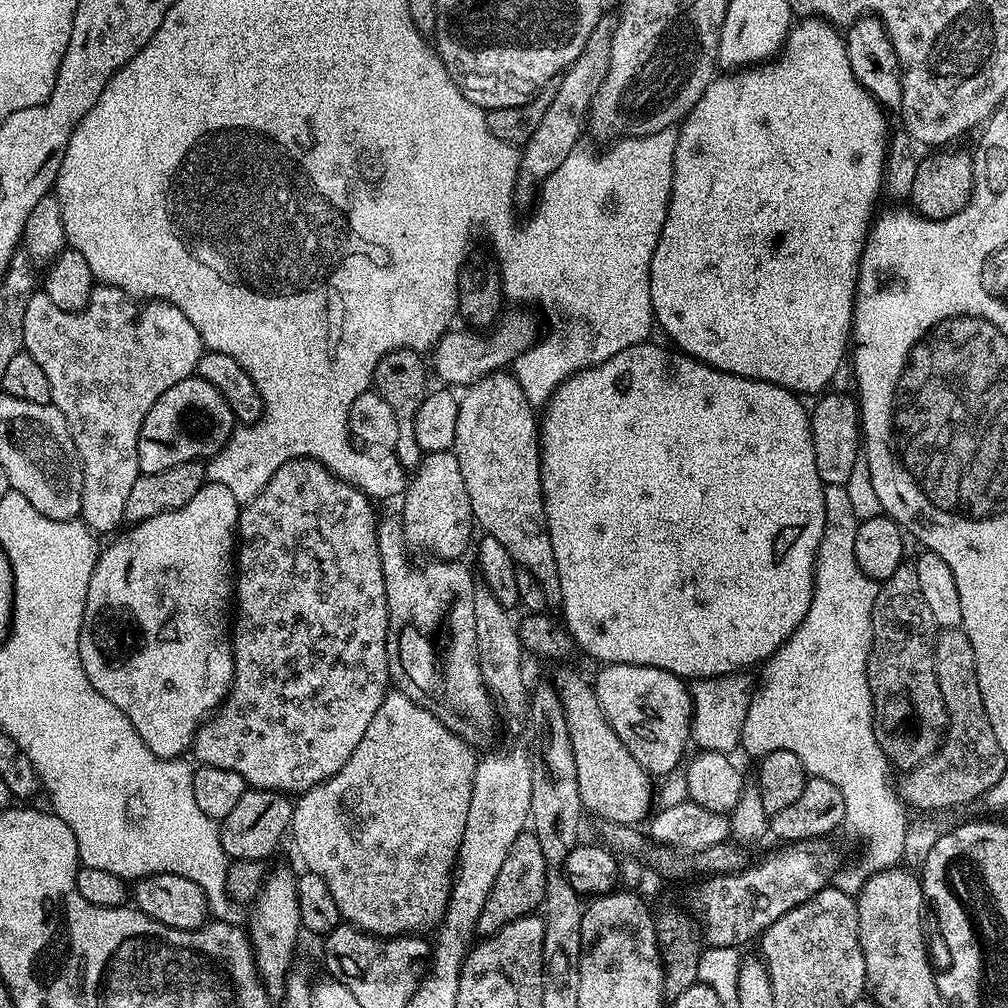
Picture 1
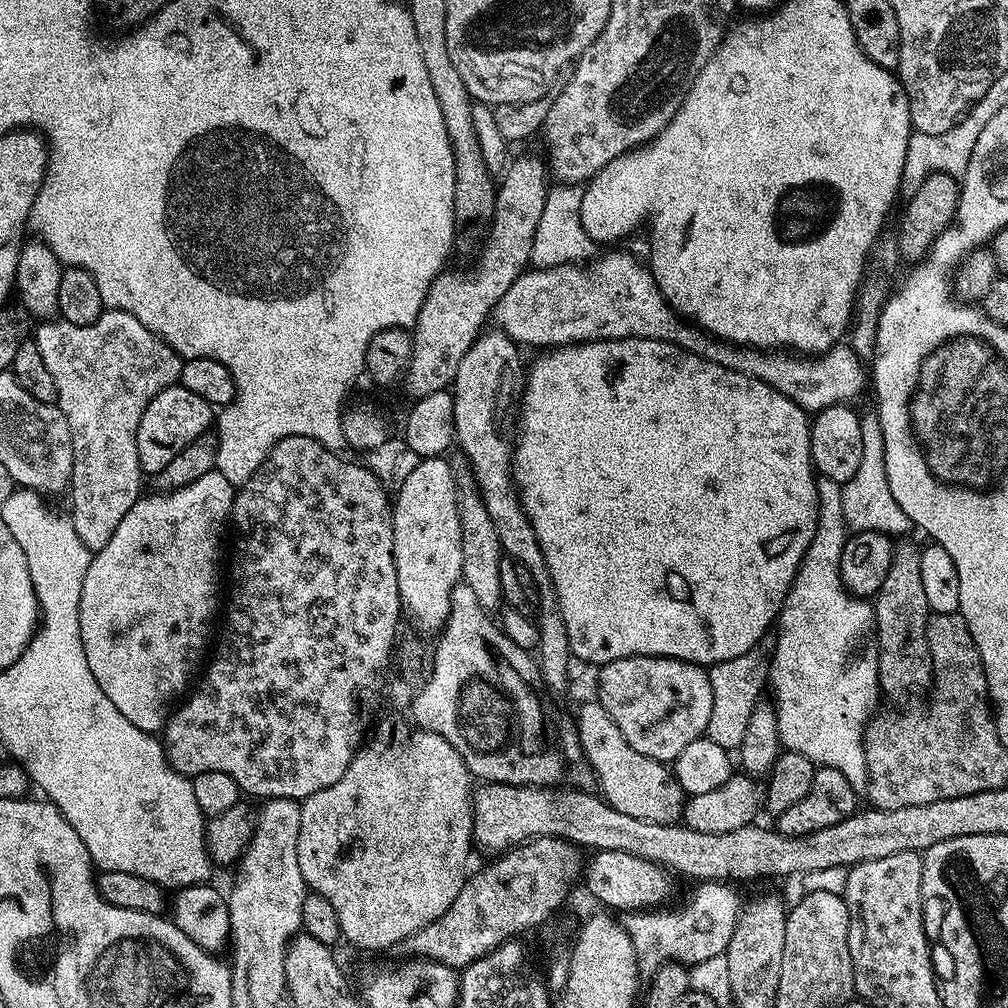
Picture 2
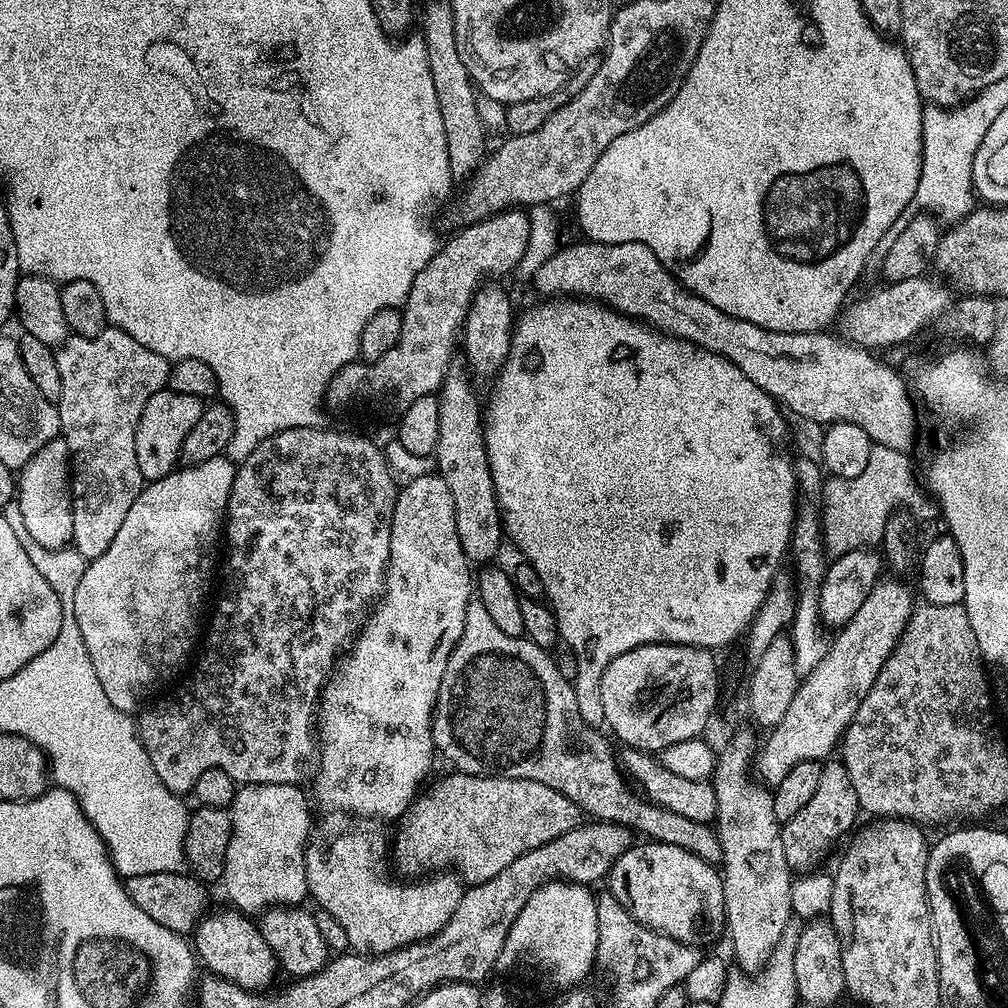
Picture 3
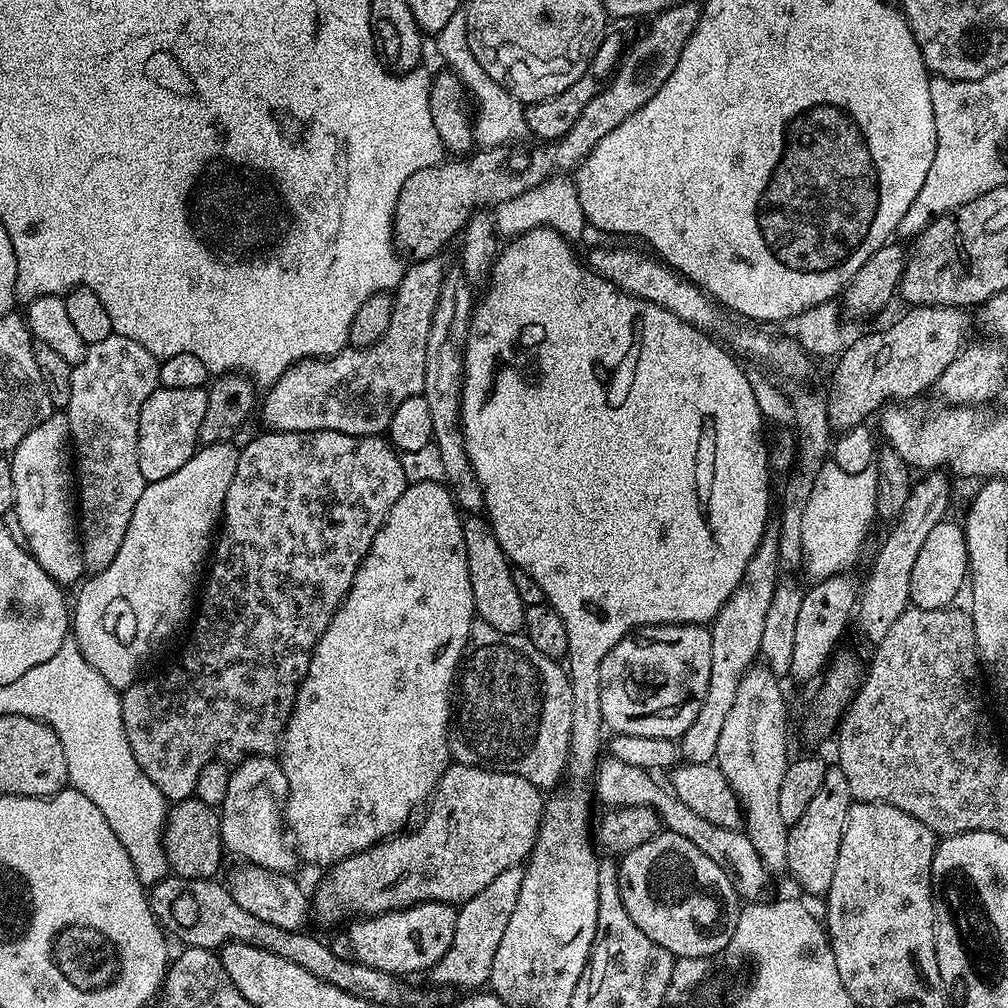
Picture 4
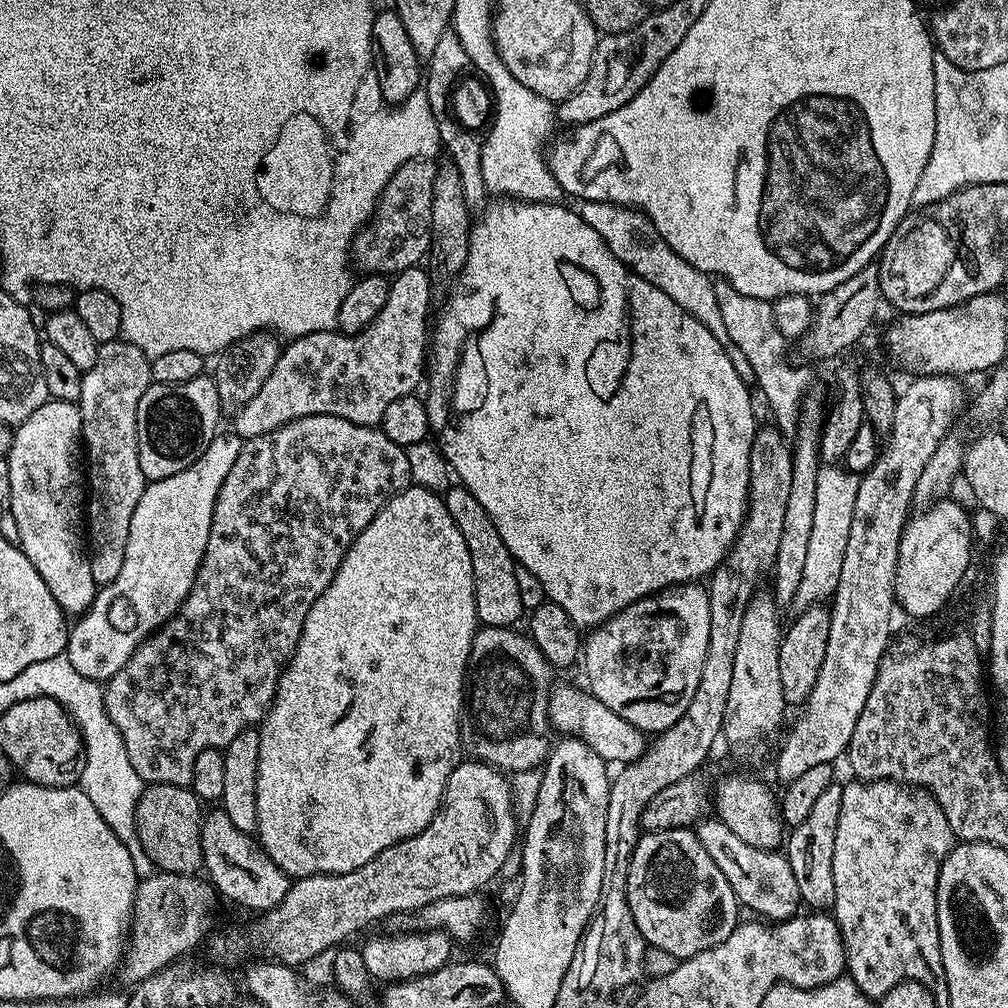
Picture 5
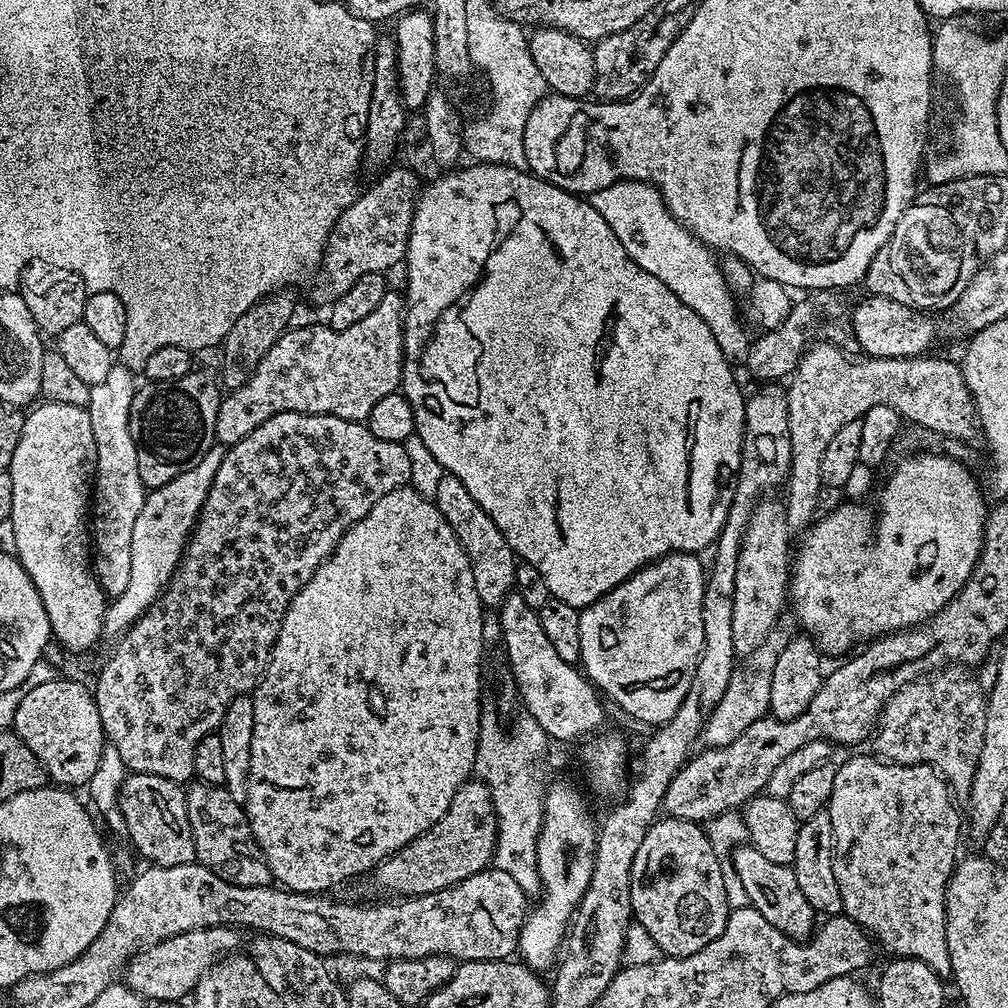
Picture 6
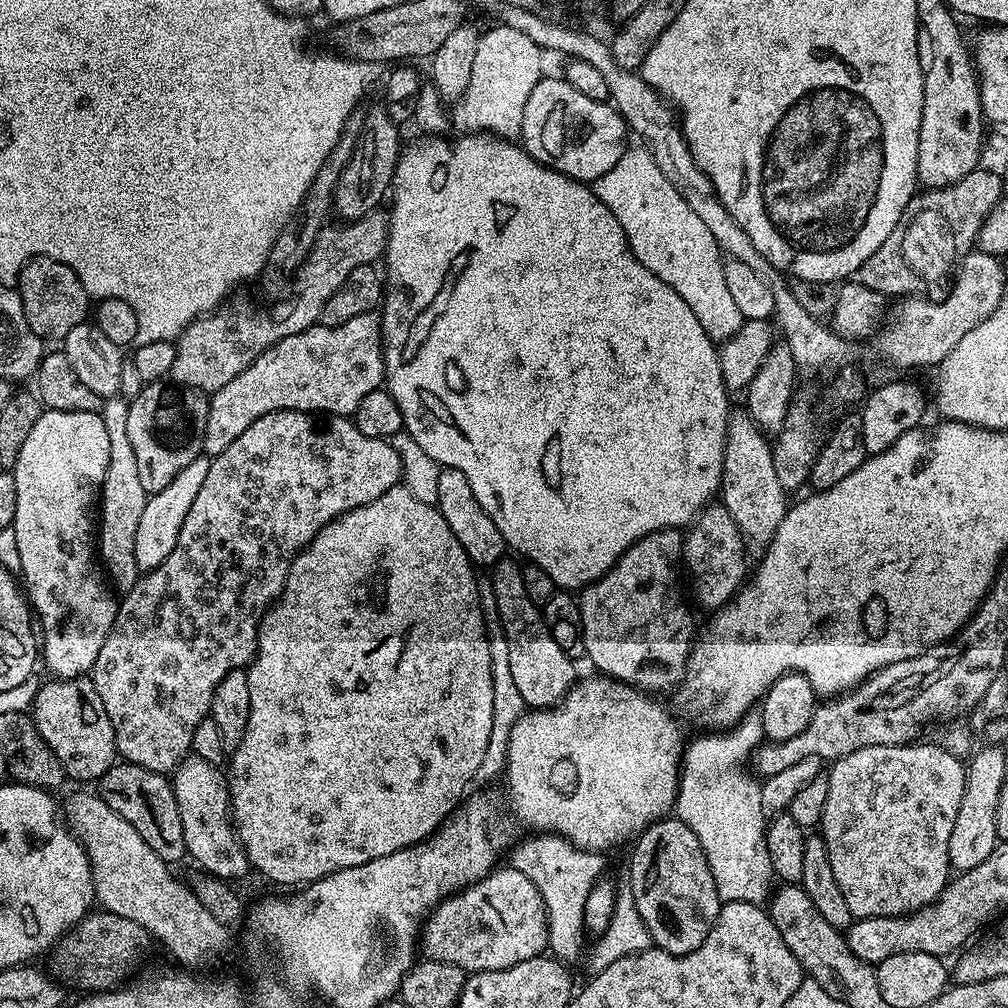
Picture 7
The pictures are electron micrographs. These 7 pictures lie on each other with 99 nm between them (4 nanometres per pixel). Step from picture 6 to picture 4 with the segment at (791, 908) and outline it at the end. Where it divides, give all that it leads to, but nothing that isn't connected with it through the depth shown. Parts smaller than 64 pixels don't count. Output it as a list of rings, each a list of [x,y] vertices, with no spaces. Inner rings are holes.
[[[609,755],[599,761],[594,777],[594,796],[609,809],[625,808],[626,806],[646,806],[652,808],[660,815],[660,823],[667,831],[674,834],[682,834],[682,838],[694,842],[706,858],[714,858],[718,866],[724,869],[730,882],[734,886],[737,896],[748,902],[756,902],[761,899],[764,887],[768,884],[770,873],[767,866],[762,862],[758,850],[750,842],[748,836],[740,830],[734,828],[723,828],[714,826],[714,822],[706,822],[706,818],[701,818],[690,806],[686,806],[673,796],[671,791],[663,783],[659,784],[655,780],[653,773],[647,768],[638,766],[626,766],[618,758]]]

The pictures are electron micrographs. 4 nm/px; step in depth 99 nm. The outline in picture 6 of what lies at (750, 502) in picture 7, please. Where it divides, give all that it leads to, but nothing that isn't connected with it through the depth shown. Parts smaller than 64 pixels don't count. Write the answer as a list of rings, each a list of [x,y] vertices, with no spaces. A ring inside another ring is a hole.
[[[772,499],[761,500],[750,514],[748,528],[744,532],[738,554],[738,570],[734,574],[734,650],[740,658],[754,654],[754,650],[758,650],[762,642],[766,642],[766,634],[770,634],[780,612],[785,611],[786,597],[790,592],[790,533],[786,522],[786,510],[779,499]]]

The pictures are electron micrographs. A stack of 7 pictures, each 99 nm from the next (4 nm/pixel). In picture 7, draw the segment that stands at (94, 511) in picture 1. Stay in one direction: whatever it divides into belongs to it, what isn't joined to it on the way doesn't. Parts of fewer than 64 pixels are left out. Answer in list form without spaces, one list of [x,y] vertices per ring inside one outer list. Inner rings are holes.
[[[123,395],[109,396],[103,401],[100,417],[106,424],[106,434],[110,438],[110,464],[106,466],[106,478],[100,487],[98,497],[98,531],[94,536],[94,547],[99,563],[117,593],[130,591],[140,579],[142,570],[134,558],[134,537],[138,535],[138,522],[150,493],[142,490],[138,475],[138,461],[134,458],[134,446],[126,434],[126,414],[128,400]]]

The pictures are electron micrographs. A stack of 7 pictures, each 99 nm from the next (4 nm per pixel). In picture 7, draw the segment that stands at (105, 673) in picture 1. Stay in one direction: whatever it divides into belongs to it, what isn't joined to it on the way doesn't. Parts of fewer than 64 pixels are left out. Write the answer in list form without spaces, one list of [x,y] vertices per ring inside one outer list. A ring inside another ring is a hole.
[[[201,454],[184,467],[174,479],[163,489],[151,493],[146,502],[146,510],[142,510],[142,518],[138,522],[138,535],[134,537],[134,558],[141,570],[157,568],[174,550],[174,542],[182,530],[182,522],[186,522],[186,514],[190,514],[190,505],[202,487],[206,478],[206,470],[210,470],[209,457]]]

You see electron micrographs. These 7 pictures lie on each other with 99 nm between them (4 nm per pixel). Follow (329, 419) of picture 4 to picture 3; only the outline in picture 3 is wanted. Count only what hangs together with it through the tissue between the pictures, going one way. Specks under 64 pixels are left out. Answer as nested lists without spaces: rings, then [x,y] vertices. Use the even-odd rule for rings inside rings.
[[[519,207],[499,212],[497,216],[488,216],[479,220],[477,224],[469,224],[459,230],[461,232],[457,236],[450,237],[445,244],[443,241],[437,247],[428,265],[420,271],[418,278],[414,278],[414,286],[410,286],[408,299],[402,305],[402,334],[396,345],[386,350],[382,358],[371,362],[353,362],[338,370],[336,376],[328,383],[326,404],[329,409],[348,408],[356,399],[360,399],[362,403],[369,404],[372,408],[381,408],[386,415],[396,418],[414,402],[418,402],[418,398],[439,393],[453,363],[452,351],[455,348],[457,351],[458,337],[461,335],[468,308],[475,298],[477,289],[489,278],[500,278],[496,276],[504,276],[507,272],[508,275],[515,273],[530,238],[528,212]]]

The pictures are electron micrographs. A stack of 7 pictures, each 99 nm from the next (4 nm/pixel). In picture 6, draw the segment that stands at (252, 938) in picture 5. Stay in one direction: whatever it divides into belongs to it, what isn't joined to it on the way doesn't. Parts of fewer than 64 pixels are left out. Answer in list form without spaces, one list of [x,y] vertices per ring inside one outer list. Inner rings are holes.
[[[470,778],[454,794],[454,802],[426,834],[414,838],[393,856],[376,865],[370,879],[380,892],[393,892],[393,897],[425,896],[446,890],[492,864],[496,852],[496,815],[492,791],[479,778]],[[232,926],[179,932],[176,936],[166,938],[131,956],[122,969],[122,982],[148,1002],[180,1000],[183,996],[185,999],[200,981],[202,974],[206,974],[206,970],[210,970],[225,956],[231,956],[239,949],[236,947],[240,944],[240,936],[236,932],[239,931]]]

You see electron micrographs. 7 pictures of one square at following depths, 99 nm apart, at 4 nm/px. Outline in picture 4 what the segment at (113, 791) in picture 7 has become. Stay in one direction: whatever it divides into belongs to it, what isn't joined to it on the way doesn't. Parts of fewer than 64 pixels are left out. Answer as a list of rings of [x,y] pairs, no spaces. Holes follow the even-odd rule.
[[[195,798],[173,803],[164,822],[164,853],[169,869],[175,875],[199,880],[213,879],[220,863],[226,860],[224,843],[220,837],[219,811]]]

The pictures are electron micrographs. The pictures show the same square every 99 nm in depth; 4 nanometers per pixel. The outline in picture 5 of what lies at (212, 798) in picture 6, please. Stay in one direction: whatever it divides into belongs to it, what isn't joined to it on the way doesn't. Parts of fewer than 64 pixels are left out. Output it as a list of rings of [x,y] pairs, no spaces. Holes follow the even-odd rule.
[[[216,810],[203,817],[202,854],[203,871],[213,888],[221,897],[233,900],[244,908],[253,908],[256,914],[263,914],[286,898],[290,878],[278,867],[249,833],[238,830],[234,822],[222,810]]]

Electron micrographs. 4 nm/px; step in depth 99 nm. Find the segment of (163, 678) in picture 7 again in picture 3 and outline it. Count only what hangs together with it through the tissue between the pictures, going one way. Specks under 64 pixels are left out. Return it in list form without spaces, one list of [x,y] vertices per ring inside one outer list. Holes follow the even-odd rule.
[[[321,426],[318,428],[291,428],[290,430],[282,430],[278,434],[274,434],[270,438],[266,438],[258,446],[258,450],[254,450],[254,454],[250,454],[246,459],[239,461],[236,477],[234,478],[234,486],[230,486],[230,498],[228,499],[228,510],[226,513],[226,532],[228,528],[228,557],[224,560],[224,577],[219,577],[218,592],[220,588],[220,597],[216,600],[216,609],[212,612],[212,625],[207,625],[206,635],[202,640],[200,652],[200,665],[196,668],[196,673],[192,676],[192,681],[185,688],[177,690],[173,696],[168,696],[165,700],[157,702],[153,708],[145,707],[138,716],[138,735],[142,746],[146,750],[146,754],[150,754],[150,766],[154,766],[154,774],[158,774],[158,778],[162,782],[162,786],[166,786],[171,792],[177,794],[191,793],[194,782],[198,782],[198,778],[206,770],[226,770],[226,774],[230,774],[230,778],[234,778],[234,782],[238,786],[246,784],[299,784],[305,783],[304,779],[311,777],[314,772],[314,757],[318,752],[318,740],[314,735],[314,729],[318,724],[318,705],[320,703],[320,694],[324,690],[325,684],[328,683],[328,677],[332,675],[337,667],[338,661],[341,659],[342,653],[356,639],[360,629],[364,626],[364,621],[368,619],[374,605],[379,601],[384,591],[384,575],[388,572],[388,559],[390,558],[390,534],[392,533],[392,519],[394,518],[394,506],[396,505],[396,497],[398,495],[398,485],[394,482],[394,478],[390,474],[390,466],[388,460],[384,457],[384,448],[376,445],[374,441],[367,440],[364,436],[355,436],[352,432],[335,432],[332,428]]]

